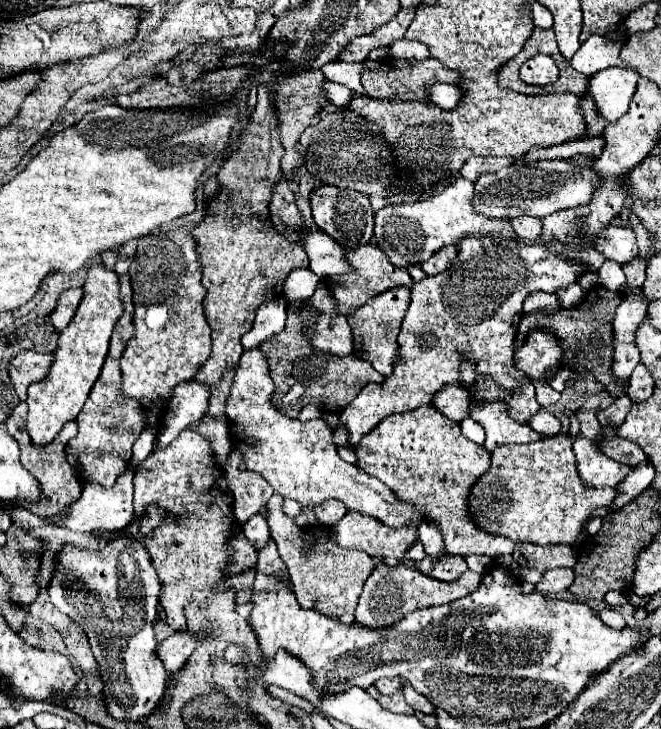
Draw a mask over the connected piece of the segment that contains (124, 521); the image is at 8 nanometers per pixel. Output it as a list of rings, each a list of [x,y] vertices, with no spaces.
[[[127,466],[125,472],[119,474],[119,480],[113,488],[103,488],[97,482],[83,482],[81,484],[81,498],[75,504],[69,504],[69,508],[63,510],[65,518],[57,522],[61,528],[69,528],[75,532],[95,532],[95,530],[107,530],[117,532],[125,528],[133,520],[133,466]]]

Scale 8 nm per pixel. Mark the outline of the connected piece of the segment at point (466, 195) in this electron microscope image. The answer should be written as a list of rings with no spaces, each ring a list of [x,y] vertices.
[[[457,178],[435,196],[421,198],[413,204],[387,204],[375,214],[377,246],[389,256],[391,264],[407,268],[409,264],[421,264],[447,244],[459,244],[463,236],[517,236],[509,220],[481,220],[481,216],[471,208],[471,196],[473,184],[469,180]]]

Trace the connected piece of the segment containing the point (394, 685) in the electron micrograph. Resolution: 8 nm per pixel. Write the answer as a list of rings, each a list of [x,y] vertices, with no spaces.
[[[383,678],[383,680],[377,682],[377,688],[383,696],[393,696],[397,690],[401,690],[401,686],[403,686],[403,680],[399,680],[399,678],[395,678],[395,680]]]

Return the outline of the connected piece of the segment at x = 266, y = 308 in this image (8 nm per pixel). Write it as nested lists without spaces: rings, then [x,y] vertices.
[[[283,296],[275,298],[275,300],[269,300],[267,304],[261,304],[257,308],[253,328],[241,338],[243,348],[259,346],[263,340],[267,340],[269,336],[283,330],[283,326],[285,326],[285,310],[287,310],[287,300]]]

